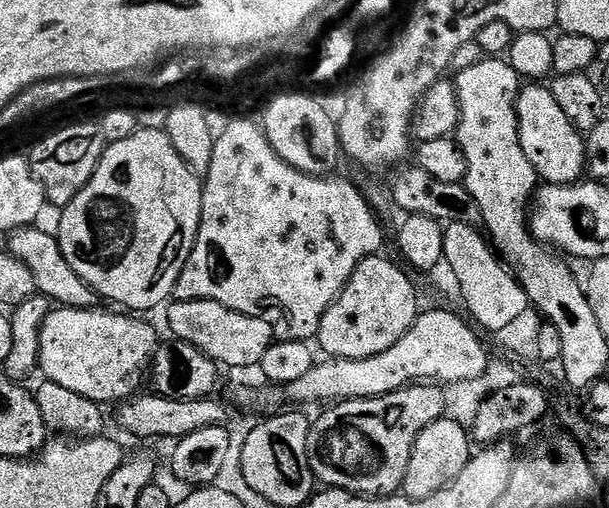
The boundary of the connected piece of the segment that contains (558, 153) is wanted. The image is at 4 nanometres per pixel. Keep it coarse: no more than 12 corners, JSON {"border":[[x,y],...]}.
{"border":[[522,86],[523,153],[545,183],[575,183],[585,139],[548,86]]}

